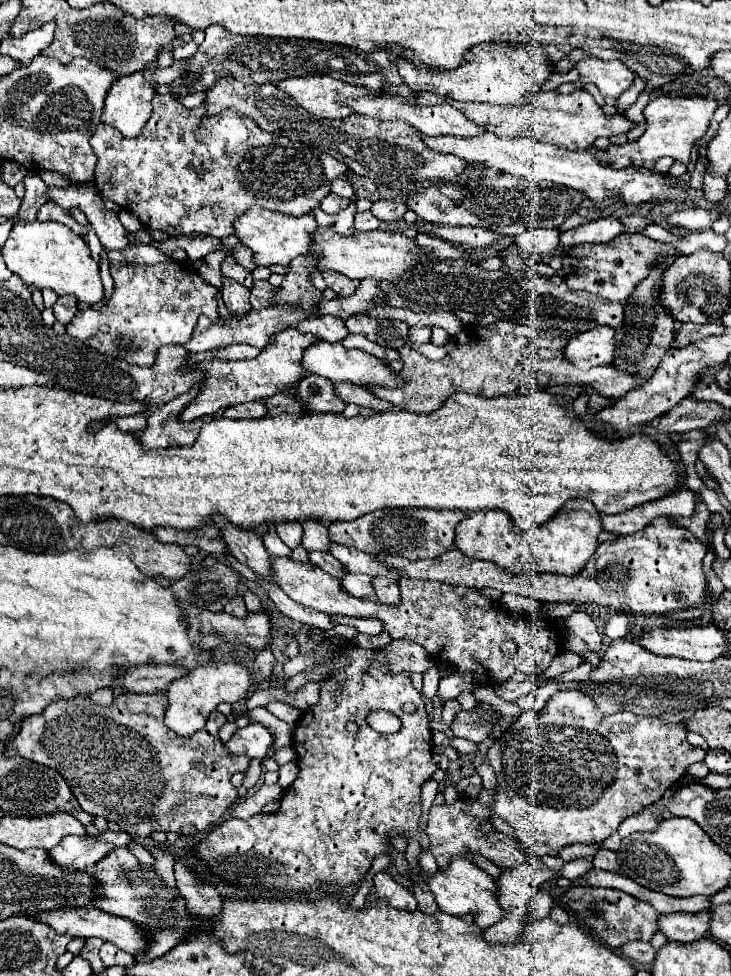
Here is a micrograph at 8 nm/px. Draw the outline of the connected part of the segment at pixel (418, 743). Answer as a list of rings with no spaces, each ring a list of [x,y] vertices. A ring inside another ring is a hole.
[[[343,645],[329,653],[331,657],[321,659],[315,667],[325,667],[333,657],[347,657],[347,665],[329,671],[321,681],[319,703],[309,709],[311,715],[301,715],[293,731],[293,749],[297,753],[299,775],[289,789],[285,789],[281,807],[273,815],[255,815],[247,821],[230,818],[215,827],[201,843],[193,845],[193,855],[199,865],[191,865],[193,873],[205,881],[213,881],[213,887],[221,889],[223,899],[299,899],[305,895],[309,901],[321,899],[321,895],[345,887],[353,887],[361,877],[371,869],[373,859],[389,853],[393,855],[391,871],[399,873],[403,879],[411,881],[421,875],[421,867],[411,871],[411,863],[405,857],[405,851],[397,851],[391,841],[391,831],[397,831],[399,837],[407,841],[413,839],[421,845],[421,851],[429,849],[429,835],[419,829],[421,819],[421,799],[419,787],[431,777],[435,763],[431,759],[431,729],[429,717],[423,707],[419,691],[411,683],[409,673],[391,673],[385,671],[377,661],[375,649],[361,649],[353,645]],[[405,705],[415,705],[415,711],[407,713]],[[371,711],[391,711],[401,719],[401,729],[393,735],[377,733],[365,721]],[[355,721],[359,731],[353,735],[347,731],[347,723]]]

